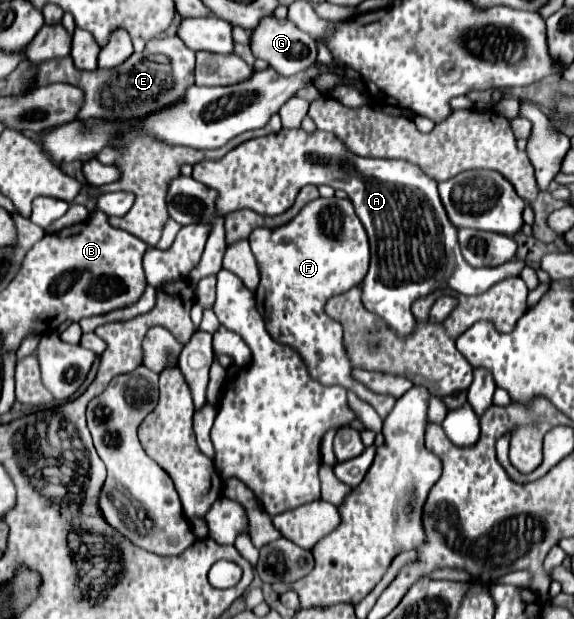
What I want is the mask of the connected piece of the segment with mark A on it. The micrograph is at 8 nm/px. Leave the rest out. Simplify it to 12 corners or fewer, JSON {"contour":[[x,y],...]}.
{"contour":[[322,130],[246,140],[192,178],[222,216],[344,190],[370,238],[362,302],[398,336],[434,290],[482,294],[436,180]]}

